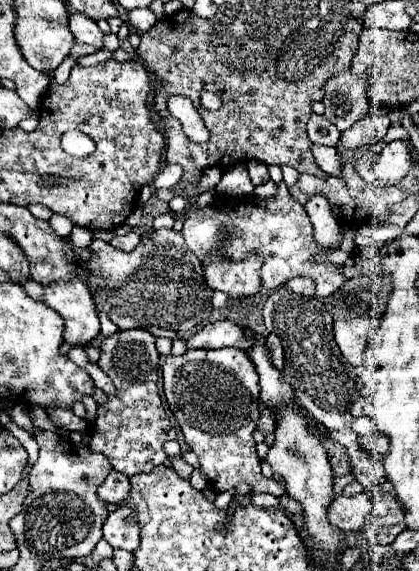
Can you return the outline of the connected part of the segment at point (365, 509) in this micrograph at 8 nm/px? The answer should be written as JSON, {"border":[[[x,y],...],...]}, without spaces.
{"border":[[[361,492],[357,496],[339,496],[329,504],[329,522],[341,530],[361,530],[367,522],[371,496]]]}

